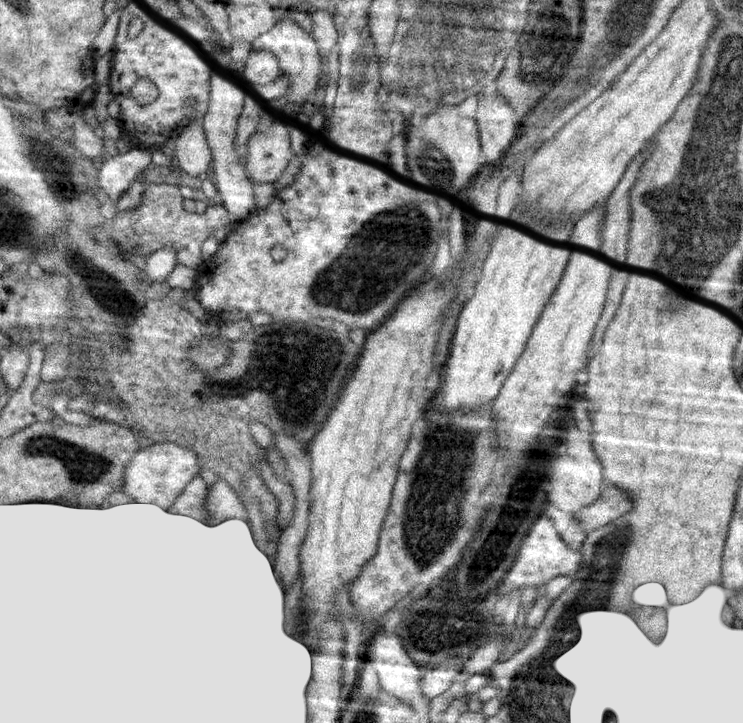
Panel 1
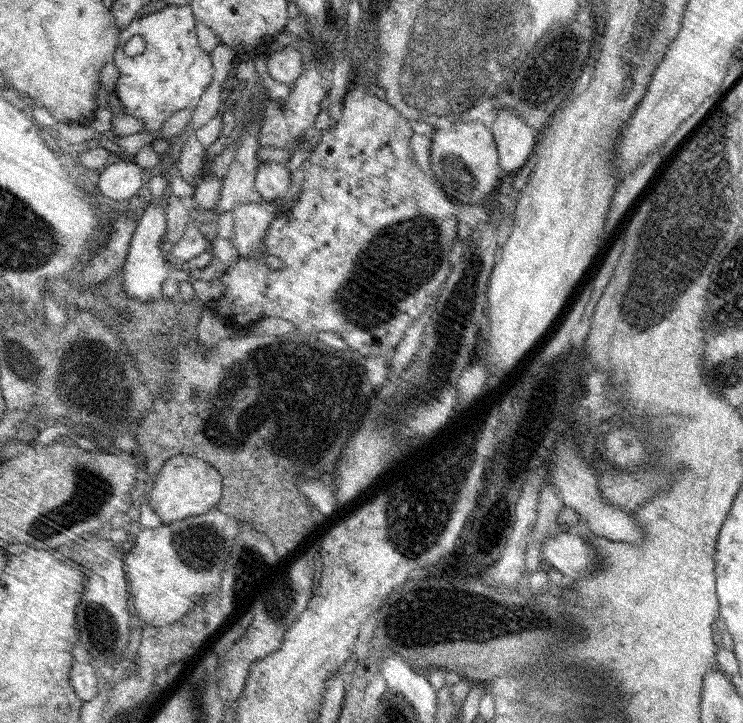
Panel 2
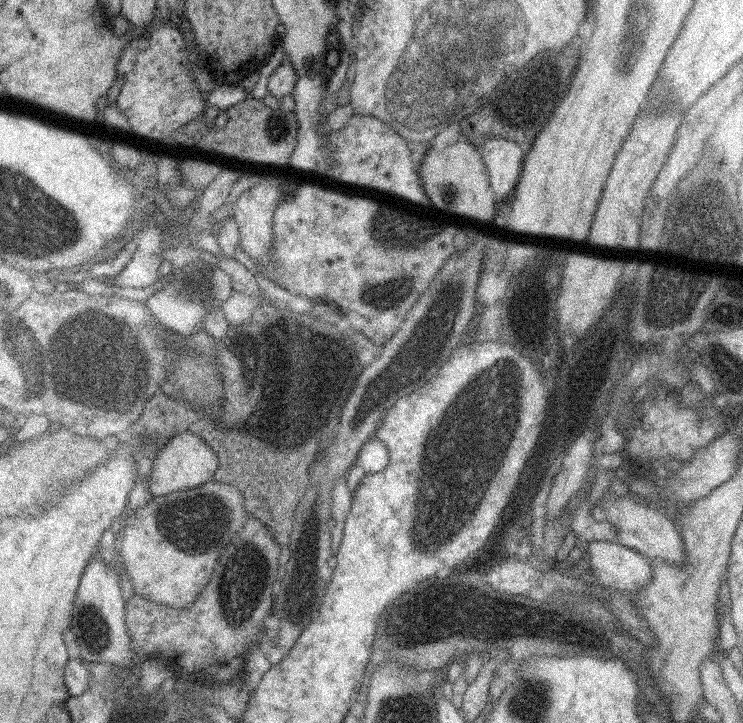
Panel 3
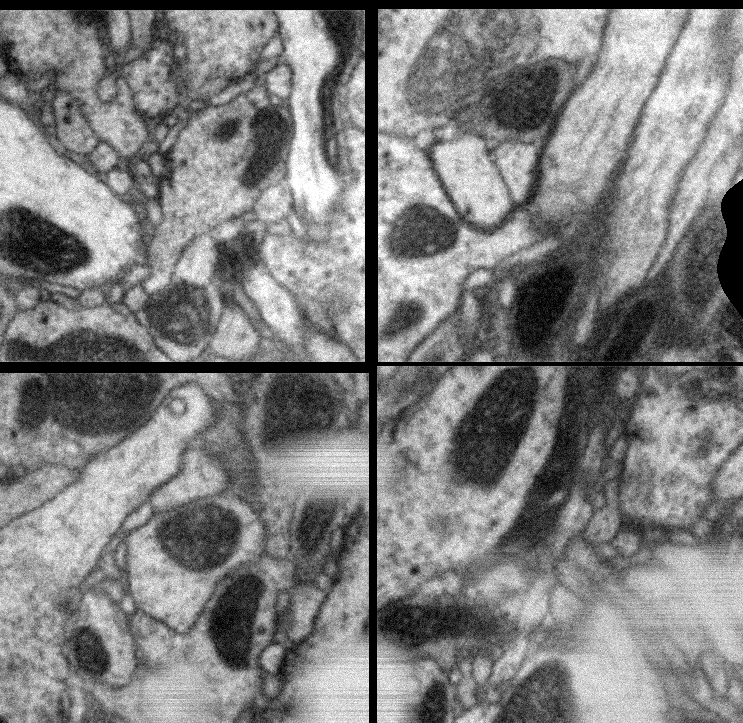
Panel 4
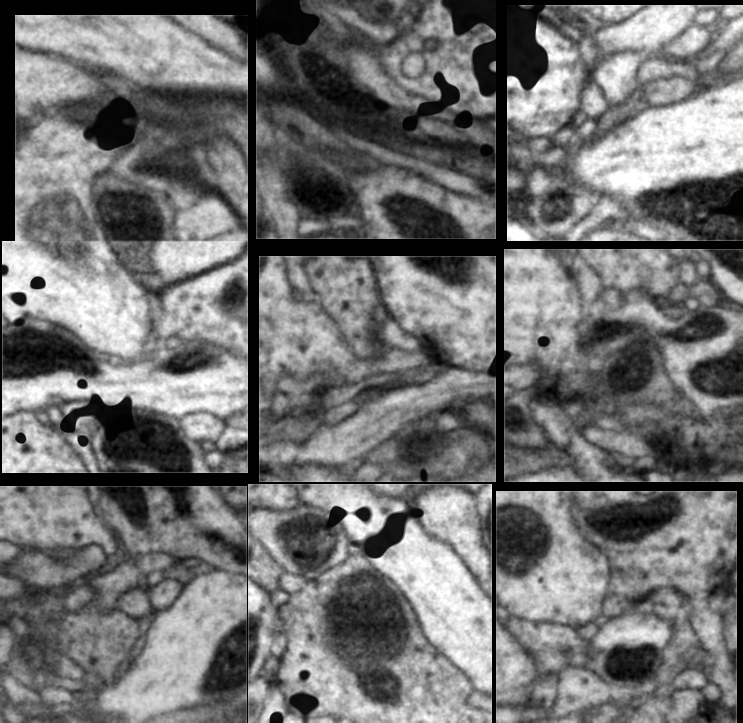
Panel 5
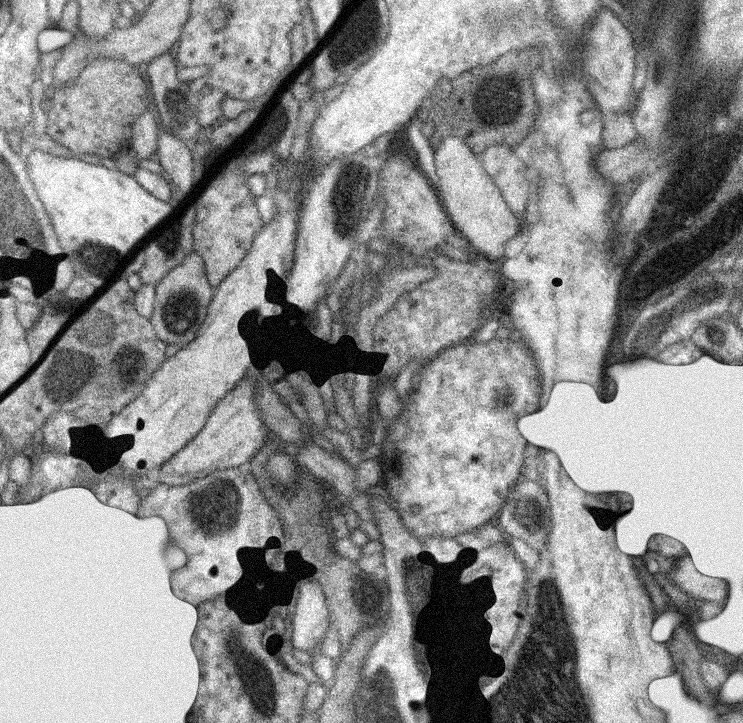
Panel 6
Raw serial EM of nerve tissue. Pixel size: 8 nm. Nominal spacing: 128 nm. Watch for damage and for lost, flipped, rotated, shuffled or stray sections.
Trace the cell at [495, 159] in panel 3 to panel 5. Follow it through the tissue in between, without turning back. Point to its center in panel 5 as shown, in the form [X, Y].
[213, 214]

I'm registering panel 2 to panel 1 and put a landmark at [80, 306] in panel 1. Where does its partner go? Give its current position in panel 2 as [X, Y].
[80, 318]

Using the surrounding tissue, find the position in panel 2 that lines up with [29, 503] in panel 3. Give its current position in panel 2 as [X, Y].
[37, 523]

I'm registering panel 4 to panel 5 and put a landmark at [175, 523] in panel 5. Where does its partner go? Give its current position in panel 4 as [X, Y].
[195, 185]

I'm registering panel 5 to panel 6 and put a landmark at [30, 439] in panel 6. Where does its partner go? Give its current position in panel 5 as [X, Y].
[432, 703]

